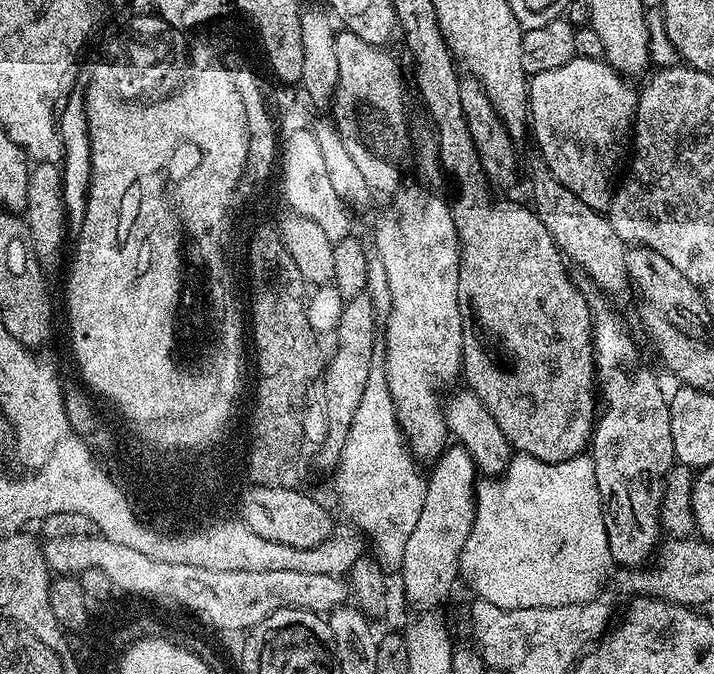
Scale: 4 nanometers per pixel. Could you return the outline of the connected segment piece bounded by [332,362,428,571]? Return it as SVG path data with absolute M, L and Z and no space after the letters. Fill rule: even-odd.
M374 362L370 366L362 399L364 440L349 438L346 441L332 481L341 510L352 519L358 531L368 535L375 561L383 570L398 571L404 561L406 541L422 515L428 485L416 469L417 461L406 449L396 421L396 406L385 382L383 363Z

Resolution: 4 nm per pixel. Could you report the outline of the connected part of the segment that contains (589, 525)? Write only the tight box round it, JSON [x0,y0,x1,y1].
[460,454,610,610]

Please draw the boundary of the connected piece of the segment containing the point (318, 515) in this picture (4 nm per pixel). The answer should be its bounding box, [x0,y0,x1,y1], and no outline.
[238,484,333,548]

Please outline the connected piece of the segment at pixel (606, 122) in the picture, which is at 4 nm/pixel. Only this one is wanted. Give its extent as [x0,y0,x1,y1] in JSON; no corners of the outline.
[528,56,638,213]

